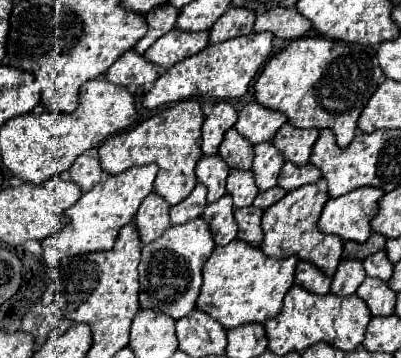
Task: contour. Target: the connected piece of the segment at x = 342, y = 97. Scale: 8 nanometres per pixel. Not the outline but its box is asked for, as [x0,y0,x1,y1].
[256,36,384,148]

